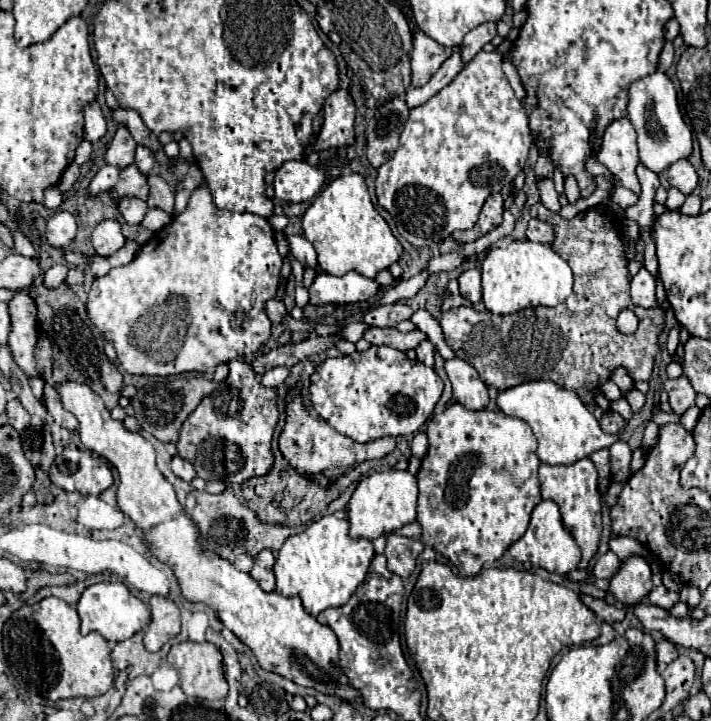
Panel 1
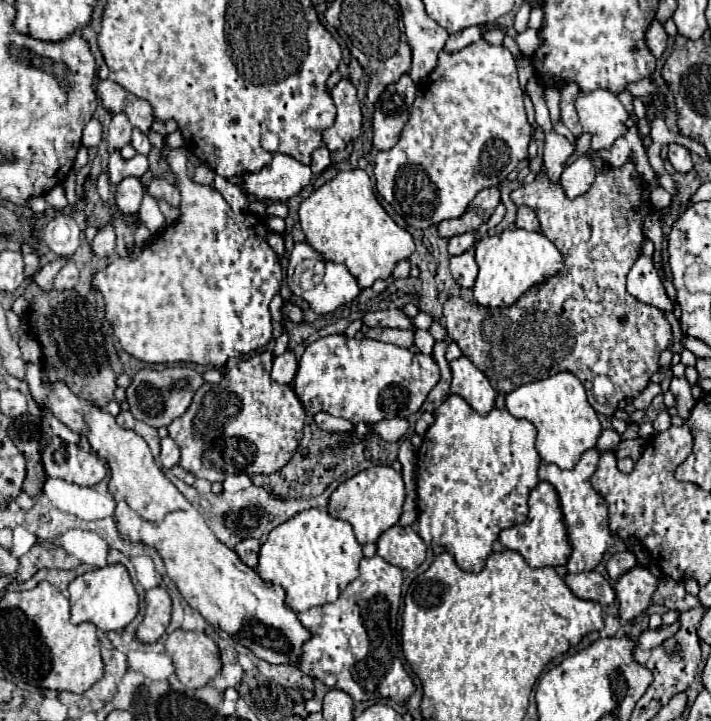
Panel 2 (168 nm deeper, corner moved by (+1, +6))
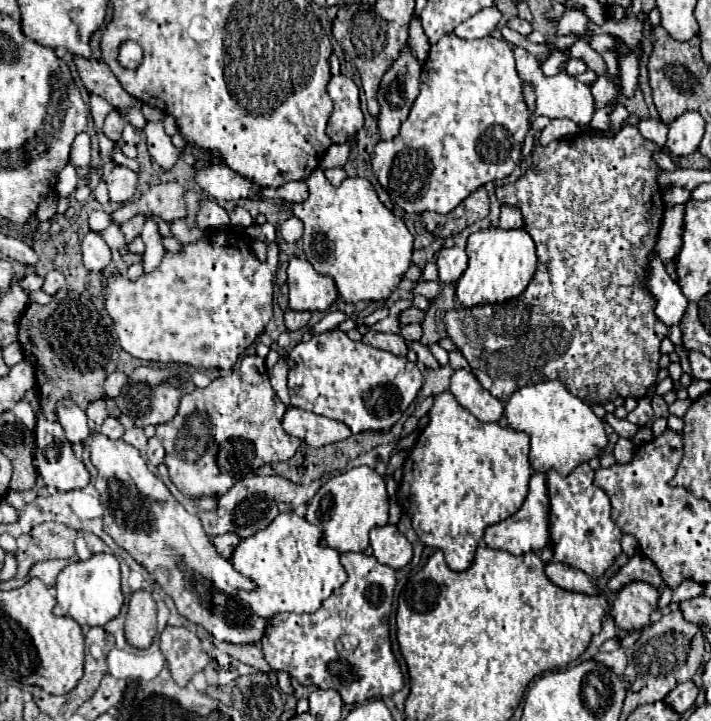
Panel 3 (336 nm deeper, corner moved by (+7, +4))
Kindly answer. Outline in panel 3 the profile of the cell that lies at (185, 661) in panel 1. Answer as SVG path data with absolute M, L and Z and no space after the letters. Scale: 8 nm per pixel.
M166 626L160 638L160 650L178 686L186 686L190 678L204 670L210 662L210 656L202 650L198 636L178 626Z

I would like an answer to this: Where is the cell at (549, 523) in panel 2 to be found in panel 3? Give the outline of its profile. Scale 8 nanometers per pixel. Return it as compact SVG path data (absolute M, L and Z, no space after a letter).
M538 472L530 480L530 492L528 492L522 508L514 516L510 516L494 526L488 526L484 532L484 542L490 548L506 550L514 556L522 556L524 552L538 552L550 544L548 512L550 512L550 500L548 500L548 490L546 490L546 476L542 472Z

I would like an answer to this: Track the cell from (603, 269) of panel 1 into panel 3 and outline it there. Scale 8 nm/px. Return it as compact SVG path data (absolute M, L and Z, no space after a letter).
M624 126L616 136L612 138L602 138L600 134L588 136L588 134L578 134L574 138L558 140L548 146L536 146L534 152L534 162L532 168L514 184L508 186L498 186L496 196L500 198L500 204L510 204L518 206L524 214L524 230L532 236L536 244L536 254L538 254L538 268L534 278L530 280L528 288L518 296L502 304L486 304L486 306L474 306L474 308L460 308L460 310L450 310L444 316L446 324L446 334L448 338L456 344L456 348L462 352L462 356L468 360L472 374L478 378L478 382L490 390L498 400L508 400L516 390L524 386L532 386L544 380L562 380L566 388L580 396L588 406L592 404L606 404L610 400L616 400L618 396L622 398L644 398L646 390L650 384L656 382L658 376L658 360L660 360L660 342L668 336L668 326L660 322L660 318L654 314L654 298L644 290L642 286L642 276L644 276L644 264L648 262L650 254L656 252L656 240L658 240L658 230L664 214L664 202L662 202L662 190L656 182L658 166L652 162L652 152L658 148L646 140L636 126Z

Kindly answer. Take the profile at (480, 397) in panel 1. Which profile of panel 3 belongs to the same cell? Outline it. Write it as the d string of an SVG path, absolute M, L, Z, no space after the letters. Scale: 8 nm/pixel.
M464 368L454 370L450 392L458 400L458 404L468 408L480 422L498 422L504 412L502 402L488 390L484 390L482 384Z

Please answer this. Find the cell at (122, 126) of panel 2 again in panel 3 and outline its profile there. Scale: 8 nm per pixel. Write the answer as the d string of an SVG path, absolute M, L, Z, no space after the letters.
M112 110L112 112L106 116L106 122L104 122L102 132L104 132L106 138L118 142L118 140L122 138L122 130L124 130L124 126L126 126L126 120L120 116L118 110Z

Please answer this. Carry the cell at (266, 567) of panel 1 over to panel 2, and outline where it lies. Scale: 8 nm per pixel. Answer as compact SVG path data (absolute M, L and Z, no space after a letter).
M246 538L242 542L238 542L234 546L234 552L240 556L240 560L250 566L250 568L256 568L258 566L258 546L260 542L254 540L254 538Z

